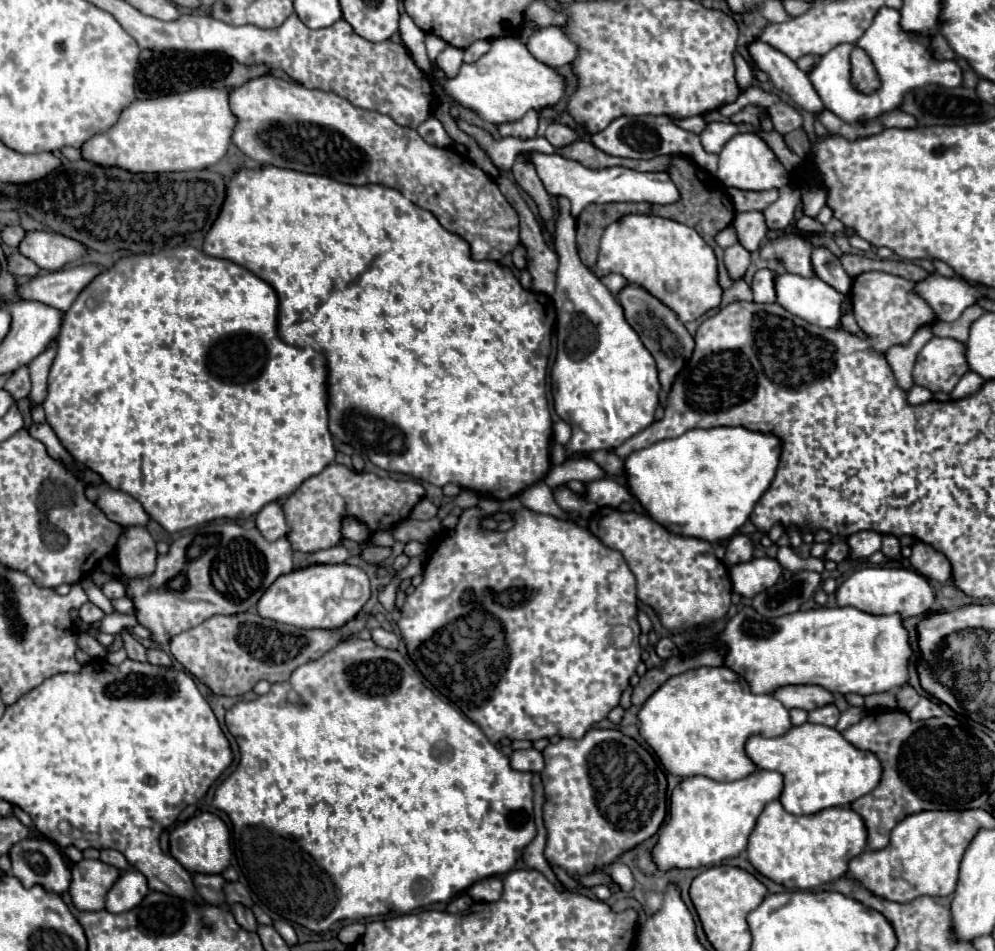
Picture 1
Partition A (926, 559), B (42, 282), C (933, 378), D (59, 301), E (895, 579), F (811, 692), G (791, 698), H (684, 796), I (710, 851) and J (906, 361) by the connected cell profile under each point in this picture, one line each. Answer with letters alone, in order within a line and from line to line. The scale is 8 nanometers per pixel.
A
B D
C
E
F G
H I
J

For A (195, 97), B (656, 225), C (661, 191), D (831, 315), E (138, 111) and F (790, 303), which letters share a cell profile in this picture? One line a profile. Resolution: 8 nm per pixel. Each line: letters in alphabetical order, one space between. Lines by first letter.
A E
B
C
D F

